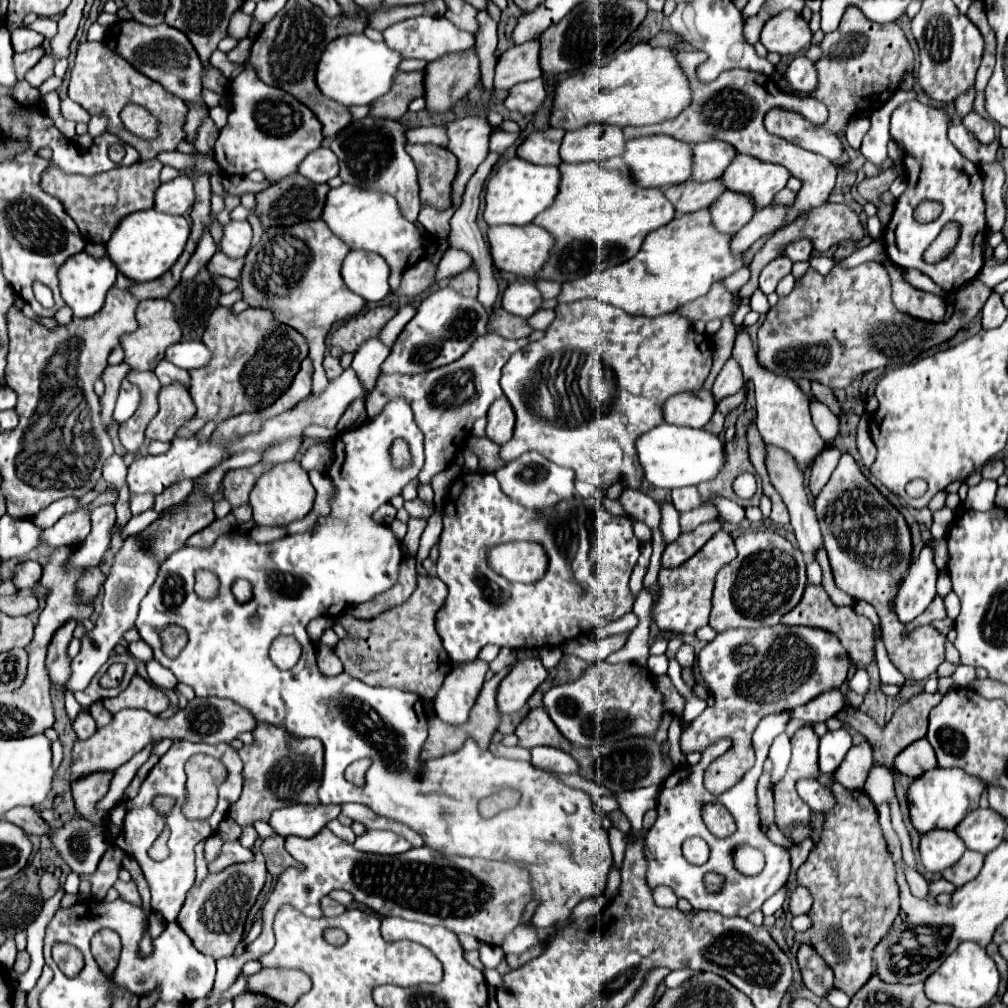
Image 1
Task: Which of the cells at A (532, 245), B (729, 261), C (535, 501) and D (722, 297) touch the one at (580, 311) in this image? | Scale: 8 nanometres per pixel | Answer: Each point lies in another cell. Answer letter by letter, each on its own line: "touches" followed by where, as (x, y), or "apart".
A: apart
B: touches (618, 307)
C: touches (545, 457)
D: touches (684, 316)

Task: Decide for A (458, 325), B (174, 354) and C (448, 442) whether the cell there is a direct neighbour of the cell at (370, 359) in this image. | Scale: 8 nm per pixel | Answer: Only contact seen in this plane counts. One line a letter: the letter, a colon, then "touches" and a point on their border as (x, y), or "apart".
A: touches (383, 361)
B: apart
C: touches (375, 384)

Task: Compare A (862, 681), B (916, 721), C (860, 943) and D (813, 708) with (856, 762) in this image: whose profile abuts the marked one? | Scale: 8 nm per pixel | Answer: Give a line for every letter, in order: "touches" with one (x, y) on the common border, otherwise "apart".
A: apart
B: touches (871, 749)
C: touches (847, 788)
D: apart

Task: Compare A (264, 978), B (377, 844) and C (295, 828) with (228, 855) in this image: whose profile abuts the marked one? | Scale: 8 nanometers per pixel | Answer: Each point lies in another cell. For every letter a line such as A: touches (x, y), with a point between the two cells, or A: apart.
A: apart
B: apart
C: apart

